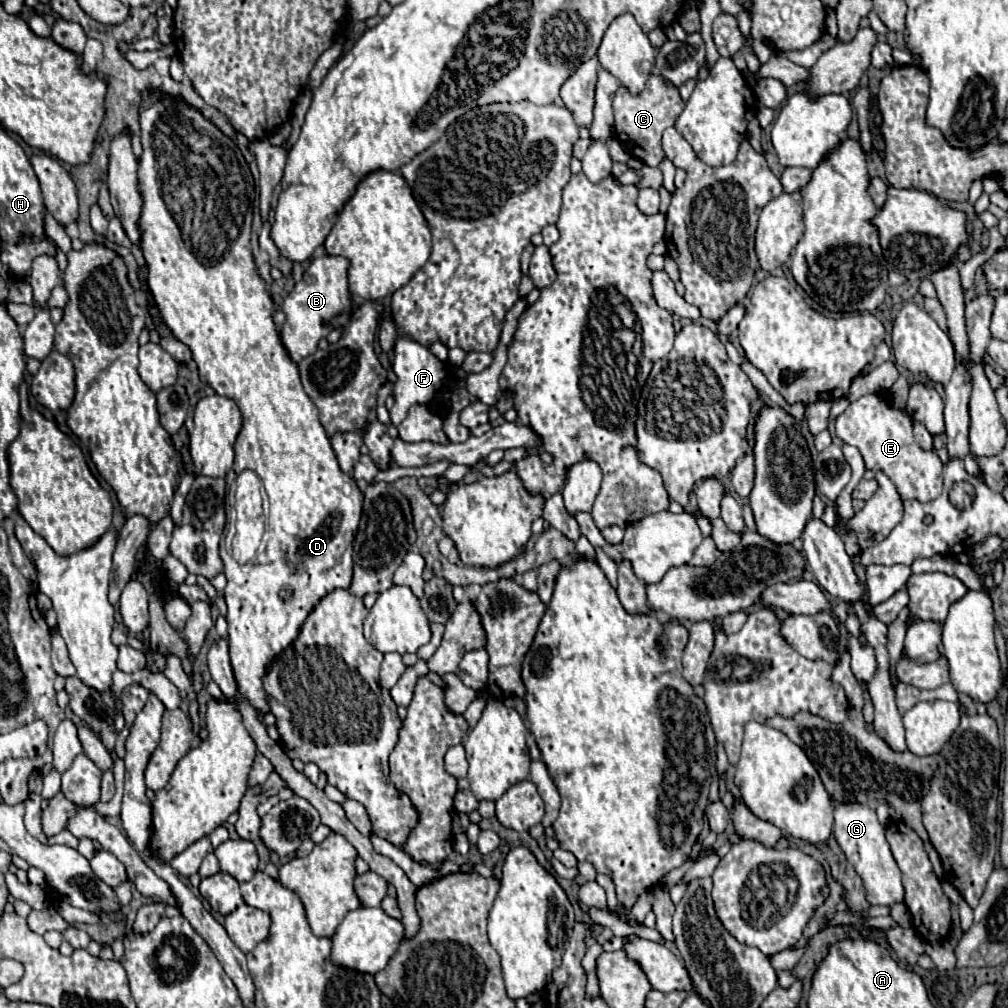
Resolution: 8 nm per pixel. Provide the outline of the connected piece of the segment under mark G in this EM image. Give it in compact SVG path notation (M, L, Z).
M834 803L834 835L844 851L846 859L854 865L858 875L864 879L868 901L872 905L894 905L896 901L904 901L904 887L900 883L900 869L892 857L890 845L884 837L884 825L878 821L876 811L864 803Z

